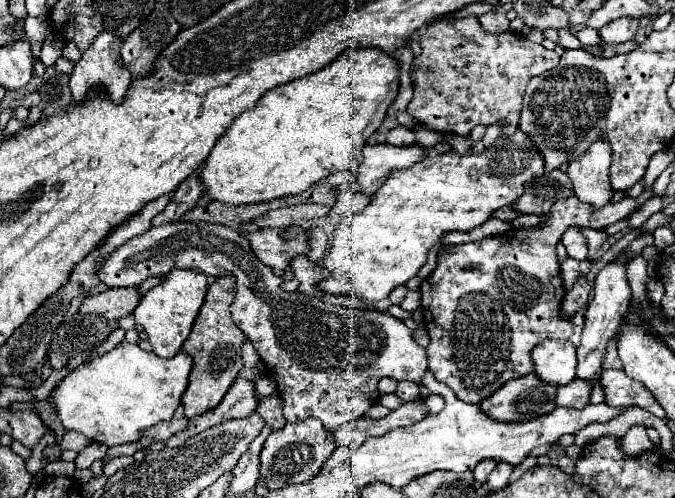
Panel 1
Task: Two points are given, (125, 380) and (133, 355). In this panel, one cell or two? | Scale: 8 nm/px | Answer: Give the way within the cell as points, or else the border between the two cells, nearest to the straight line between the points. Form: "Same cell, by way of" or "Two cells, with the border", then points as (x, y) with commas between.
Same cell, by way of (132, 368)

